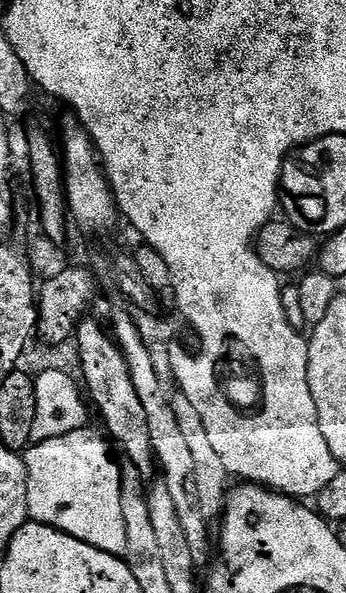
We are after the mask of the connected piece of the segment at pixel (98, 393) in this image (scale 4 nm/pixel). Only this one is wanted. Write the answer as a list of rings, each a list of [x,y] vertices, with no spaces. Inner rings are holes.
[[[92,315],[85,316],[76,327],[74,345],[80,348],[81,374],[79,373],[79,376],[82,378],[87,400],[91,402],[94,409],[96,404],[105,427],[113,437],[111,440],[113,442],[116,440],[120,444],[121,451],[128,456],[127,464],[138,467],[141,477],[151,479],[152,476],[157,476],[157,457],[150,443],[150,427],[146,420],[146,410],[138,399],[134,379],[130,379],[130,367],[115,340],[110,336],[109,330],[105,326],[103,329]]]

